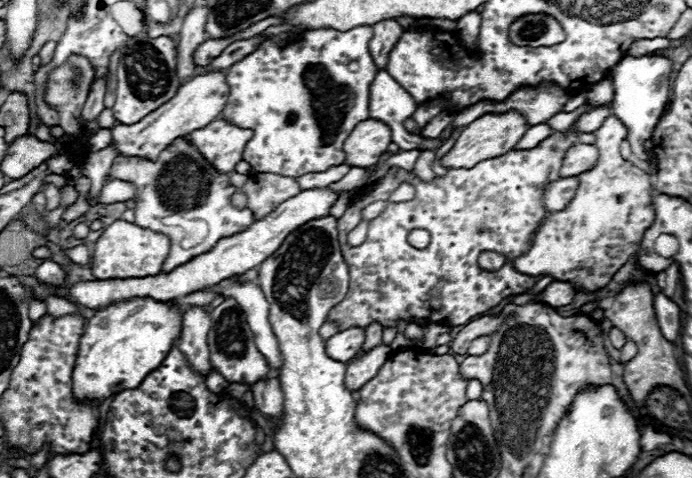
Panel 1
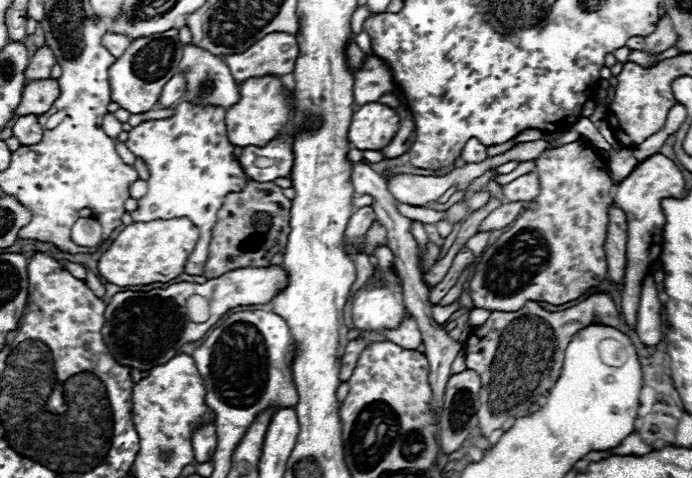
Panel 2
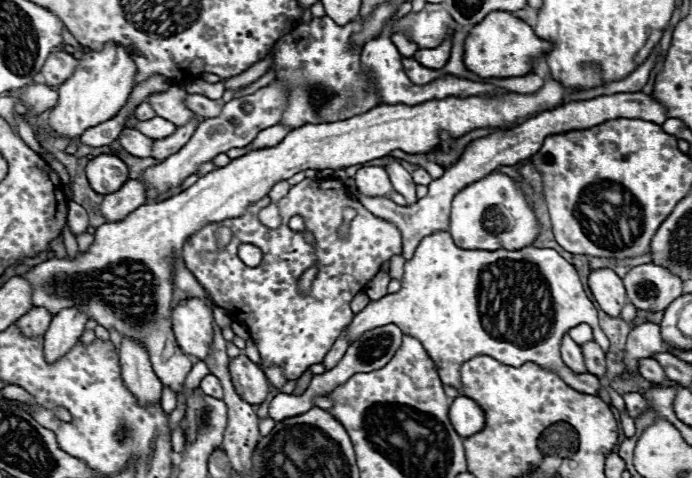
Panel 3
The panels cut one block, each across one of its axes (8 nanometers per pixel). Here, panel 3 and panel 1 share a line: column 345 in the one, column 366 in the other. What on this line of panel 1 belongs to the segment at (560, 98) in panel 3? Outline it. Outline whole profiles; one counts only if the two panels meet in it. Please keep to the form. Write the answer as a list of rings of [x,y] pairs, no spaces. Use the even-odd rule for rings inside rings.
[[[368,118],[356,124],[352,134],[344,142],[346,164],[352,164],[356,168],[370,168],[378,162],[380,154],[388,150],[390,142],[392,142],[390,128],[380,120]]]

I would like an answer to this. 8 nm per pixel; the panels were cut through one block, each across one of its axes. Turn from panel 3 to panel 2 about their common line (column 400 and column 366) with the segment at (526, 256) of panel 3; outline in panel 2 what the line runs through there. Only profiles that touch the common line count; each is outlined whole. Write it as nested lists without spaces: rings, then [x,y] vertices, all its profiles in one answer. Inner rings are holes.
[[[392,270],[382,274],[388,284],[374,288],[360,288],[354,292],[352,324],[360,330],[392,330],[404,320],[406,306],[402,298],[402,280]]]

